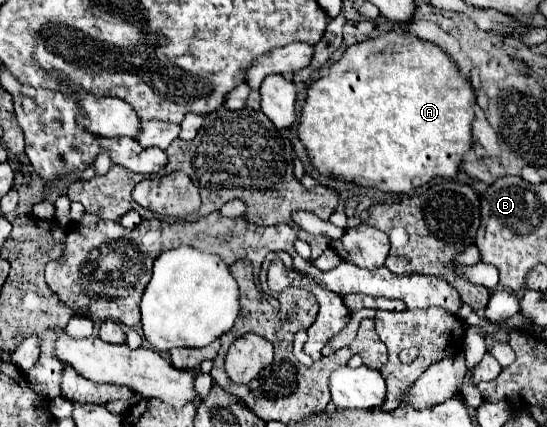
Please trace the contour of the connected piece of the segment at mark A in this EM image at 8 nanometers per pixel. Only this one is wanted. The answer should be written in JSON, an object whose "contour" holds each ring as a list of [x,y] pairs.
{"contour":[[[389,30],[389,32],[383,32],[381,36],[377,36],[377,40],[369,38],[369,40],[363,40],[359,44],[349,46],[347,52],[341,56],[341,60],[335,62],[329,68],[329,74],[323,76],[323,78],[319,78],[317,82],[313,82],[309,86],[307,102],[303,106],[301,124],[299,124],[299,138],[305,144],[313,166],[323,176],[331,174],[335,178],[341,178],[341,180],[347,180],[347,182],[355,182],[355,184],[361,184],[361,186],[373,186],[373,188],[383,190],[383,192],[407,194],[407,192],[411,192],[411,190],[415,190],[415,188],[419,188],[423,184],[427,184],[429,180],[433,180],[437,176],[441,176],[441,178],[455,178],[459,174],[459,166],[463,162],[463,156],[473,148],[473,134],[471,134],[471,126],[473,126],[473,120],[475,120],[475,108],[473,108],[473,104],[475,104],[475,90],[471,86],[469,76],[435,42],[421,40],[419,36],[409,34],[409,32]]]}

